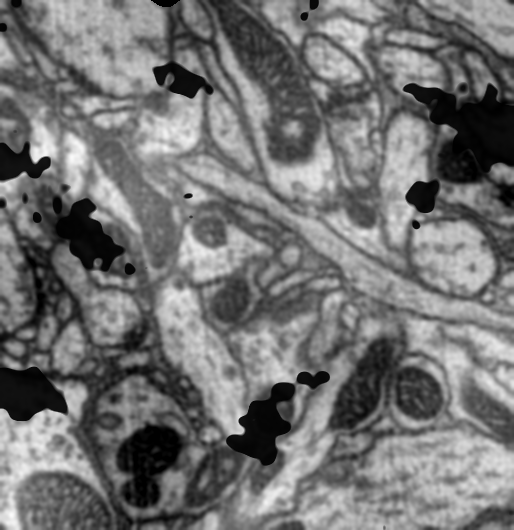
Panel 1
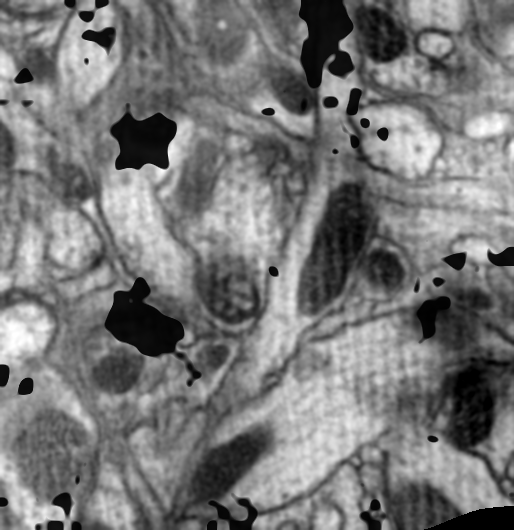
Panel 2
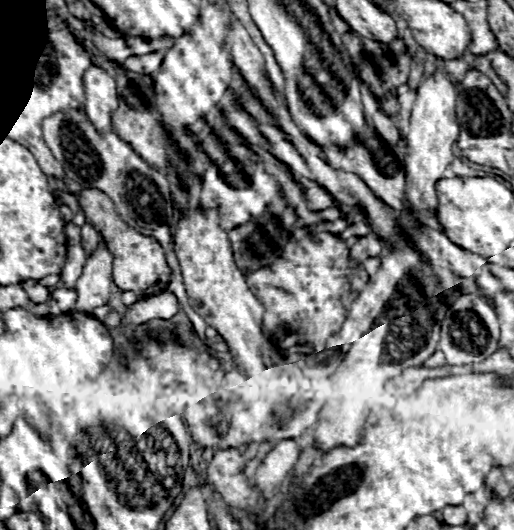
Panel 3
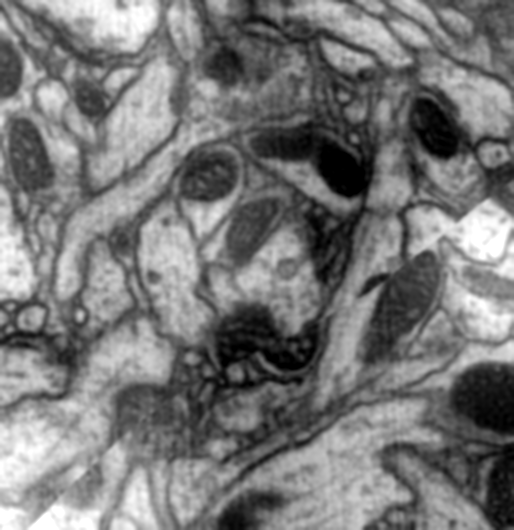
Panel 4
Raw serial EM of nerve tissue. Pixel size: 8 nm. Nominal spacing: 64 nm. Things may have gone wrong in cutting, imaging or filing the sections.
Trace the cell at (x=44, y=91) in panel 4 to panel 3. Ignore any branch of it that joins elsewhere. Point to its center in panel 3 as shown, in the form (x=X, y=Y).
(x=101, y=101)

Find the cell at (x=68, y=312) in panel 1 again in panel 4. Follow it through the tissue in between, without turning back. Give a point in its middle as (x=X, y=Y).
(x=47, y=226)

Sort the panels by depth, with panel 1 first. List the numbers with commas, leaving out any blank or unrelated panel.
1, 3, 2, 4

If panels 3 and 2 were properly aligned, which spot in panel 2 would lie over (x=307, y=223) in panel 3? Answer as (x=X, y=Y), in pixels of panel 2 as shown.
(x=229, y=172)

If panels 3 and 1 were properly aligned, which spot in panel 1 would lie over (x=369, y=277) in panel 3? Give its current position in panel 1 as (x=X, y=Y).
(x=345, y=325)

